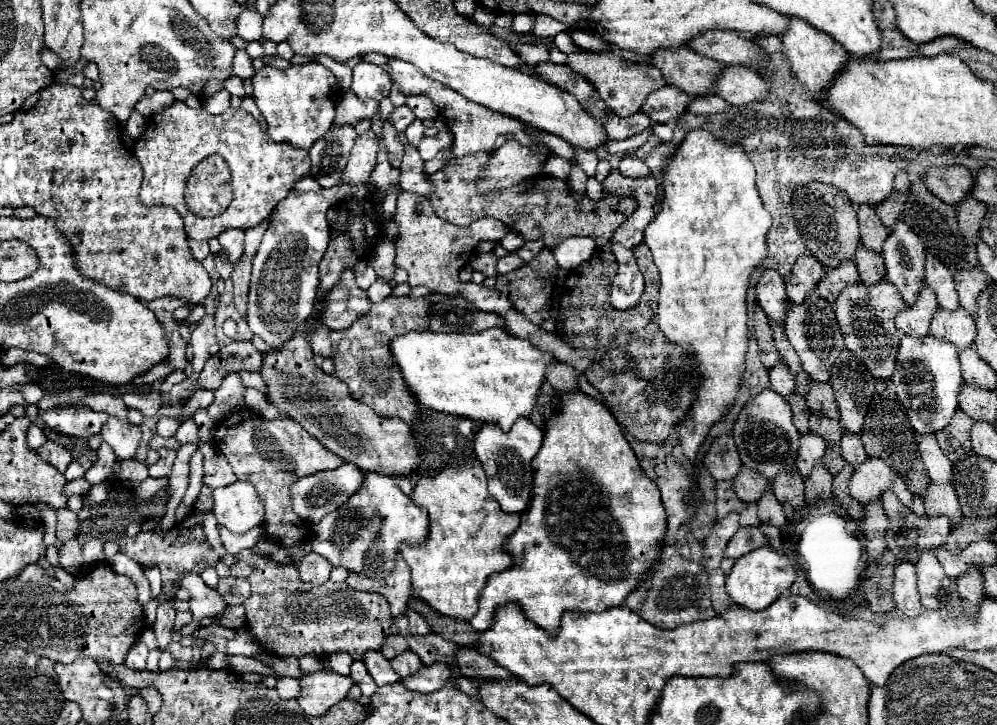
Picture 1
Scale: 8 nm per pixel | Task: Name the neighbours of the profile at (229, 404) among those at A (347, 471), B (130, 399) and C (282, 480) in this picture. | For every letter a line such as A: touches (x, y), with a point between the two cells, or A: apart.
A: apart
B: apart
C: touches (231, 414)

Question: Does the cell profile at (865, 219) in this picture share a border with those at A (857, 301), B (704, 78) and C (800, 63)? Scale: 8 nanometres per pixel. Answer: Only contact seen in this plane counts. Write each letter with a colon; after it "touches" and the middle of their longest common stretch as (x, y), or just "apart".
A: apart
B: apart
C: apart

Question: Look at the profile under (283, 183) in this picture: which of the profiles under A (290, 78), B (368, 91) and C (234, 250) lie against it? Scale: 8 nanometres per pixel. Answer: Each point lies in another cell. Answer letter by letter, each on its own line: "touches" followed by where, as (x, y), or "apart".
A: touches (286, 142)
B: apart
C: touches (229, 228)

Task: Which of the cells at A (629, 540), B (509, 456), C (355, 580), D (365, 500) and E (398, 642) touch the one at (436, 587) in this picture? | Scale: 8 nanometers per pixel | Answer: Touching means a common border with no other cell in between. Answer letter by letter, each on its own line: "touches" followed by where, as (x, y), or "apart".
A: touches (500, 569)
B: touches (489, 490)
C: touches (409, 569)
D: touches (427, 525)
E: apart

